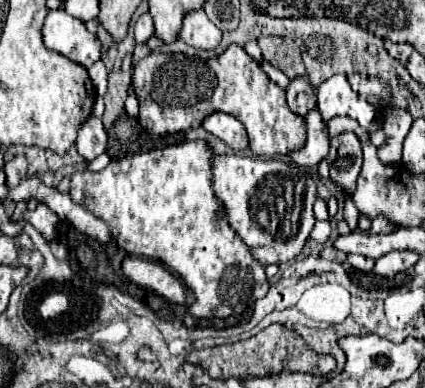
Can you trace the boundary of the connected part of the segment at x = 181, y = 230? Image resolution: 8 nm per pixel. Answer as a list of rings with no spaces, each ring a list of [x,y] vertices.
[[[201,139],[147,153],[131,153],[111,161],[99,173],[75,173],[69,191],[77,205],[83,205],[107,223],[117,245],[129,255],[161,261],[179,273],[197,297],[189,311],[193,317],[243,313],[269,291],[265,267],[255,261],[243,239],[227,225],[221,201],[213,197],[213,157],[213,149]]]

